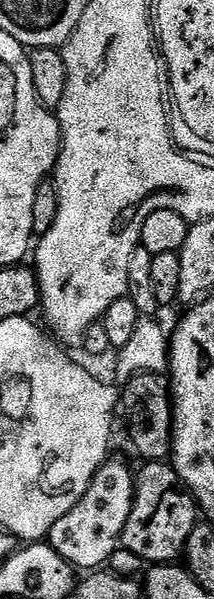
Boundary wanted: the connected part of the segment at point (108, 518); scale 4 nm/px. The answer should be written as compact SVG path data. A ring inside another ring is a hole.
M111 457L102 463L94 474L84 496L51 528L49 545L72 567L82 572L94 572L109 563L114 551L119 549L124 524L134 502L135 471L120 459Z

